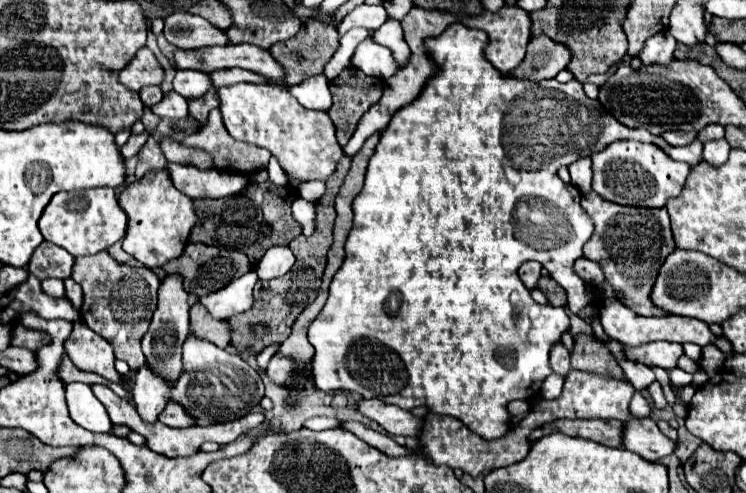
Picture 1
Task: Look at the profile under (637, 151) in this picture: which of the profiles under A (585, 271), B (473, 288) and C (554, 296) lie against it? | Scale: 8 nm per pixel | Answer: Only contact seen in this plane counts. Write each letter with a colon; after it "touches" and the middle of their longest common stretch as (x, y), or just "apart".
A: apart
B: touches (645, 142)
C: apart

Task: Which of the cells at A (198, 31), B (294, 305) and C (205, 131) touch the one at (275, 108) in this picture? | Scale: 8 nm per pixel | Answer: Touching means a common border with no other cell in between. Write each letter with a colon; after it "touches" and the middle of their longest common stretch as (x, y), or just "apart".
A: apart
B: touches (334, 170)
C: touches (239, 139)

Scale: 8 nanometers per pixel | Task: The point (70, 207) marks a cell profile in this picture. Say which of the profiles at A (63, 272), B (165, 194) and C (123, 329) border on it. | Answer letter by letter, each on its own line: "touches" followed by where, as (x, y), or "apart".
A: touches (61, 247)
B: touches (126, 217)
C: touches (91, 254)

